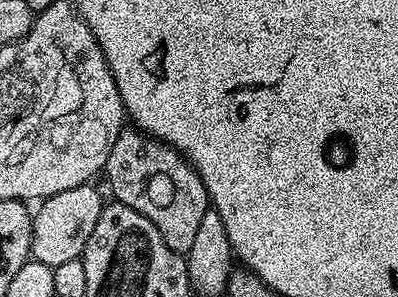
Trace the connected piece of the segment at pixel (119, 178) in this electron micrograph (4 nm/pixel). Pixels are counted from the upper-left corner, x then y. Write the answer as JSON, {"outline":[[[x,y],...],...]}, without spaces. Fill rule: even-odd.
{"outline":[[[124,128],[109,152],[105,167],[111,198],[133,208],[161,232],[173,252],[186,256],[196,239],[201,218],[209,208],[207,189],[190,162],[167,142],[160,142],[138,128]]]}

